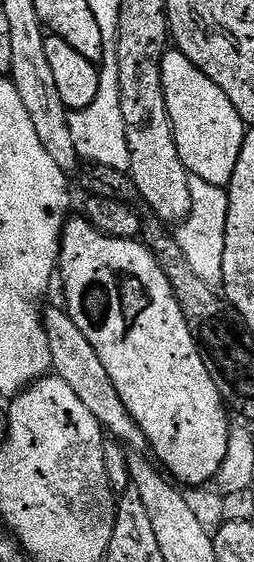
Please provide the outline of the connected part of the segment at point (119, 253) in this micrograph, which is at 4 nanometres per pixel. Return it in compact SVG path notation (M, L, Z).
M85 216L71 217L62 228L57 269L60 271L60 278L62 274L62 286L66 289L64 306L70 319L76 324L76 328L80 328L80 332L84 332L84 336L88 336L88 344L96 348L96 356L100 356L100 364L104 364L108 376L112 376L112 384L116 384L116 392L120 400L124 400L124 408L128 408L132 420L136 420L140 432L144 432L149 453L156 459L157 465L175 483L183 487L202 486L205 482L213 483L217 479L220 464L224 462L224 455L227 452L228 436L232 429L232 421L230 422L229 418L231 415L228 413L226 403L222 401L222 393L216 388L212 376L208 376L208 368L204 368L204 360L200 356L197 344L192 340L192 332L188 332L184 312L180 312L180 304L176 304L172 284L168 284L168 276L164 276L154 253L141 241L133 238L111 238L99 231Z

